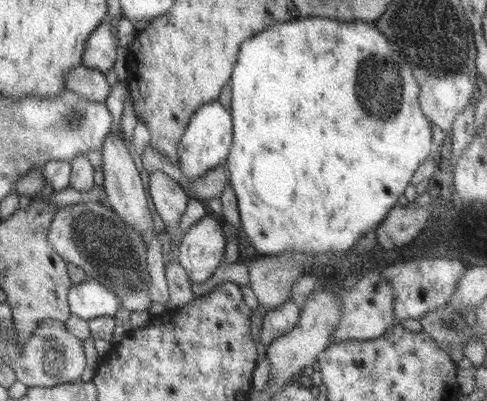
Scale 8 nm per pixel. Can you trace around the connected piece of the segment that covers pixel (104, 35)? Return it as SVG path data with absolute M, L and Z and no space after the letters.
M106 21L88 38L82 56L82 65L100 70L106 75L113 70L117 58L117 41L114 27Z

